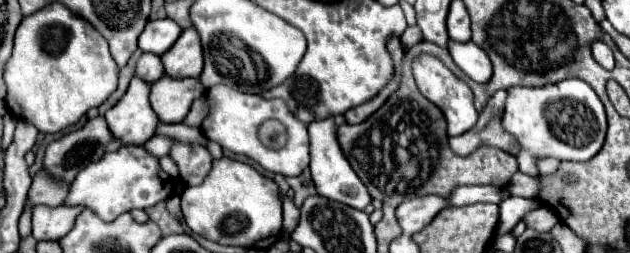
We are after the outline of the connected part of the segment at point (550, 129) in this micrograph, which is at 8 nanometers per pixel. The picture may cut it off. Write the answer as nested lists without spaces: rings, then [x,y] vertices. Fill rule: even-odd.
[[[565,79],[553,85],[545,87],[513,87],[509,89],[509,97],[505,103],[505,115],[503,115],[503,127],[515,135],[515,139],[521,143],[521,153],[516,156],[519,171],[537,177],[535,161],[539,157],[555,157],[559,161],[587,161],[593,155],[599,153],[605,141],[607,133],[607,119],[605,109],[595,91],[581,79]]]

